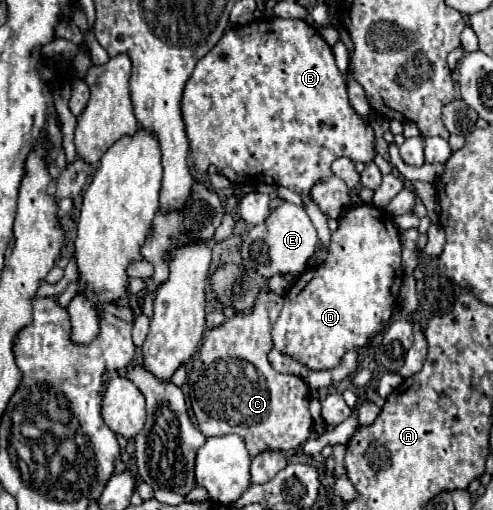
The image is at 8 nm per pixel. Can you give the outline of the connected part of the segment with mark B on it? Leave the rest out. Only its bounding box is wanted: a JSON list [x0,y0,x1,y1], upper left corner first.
[182,17,370,193]

